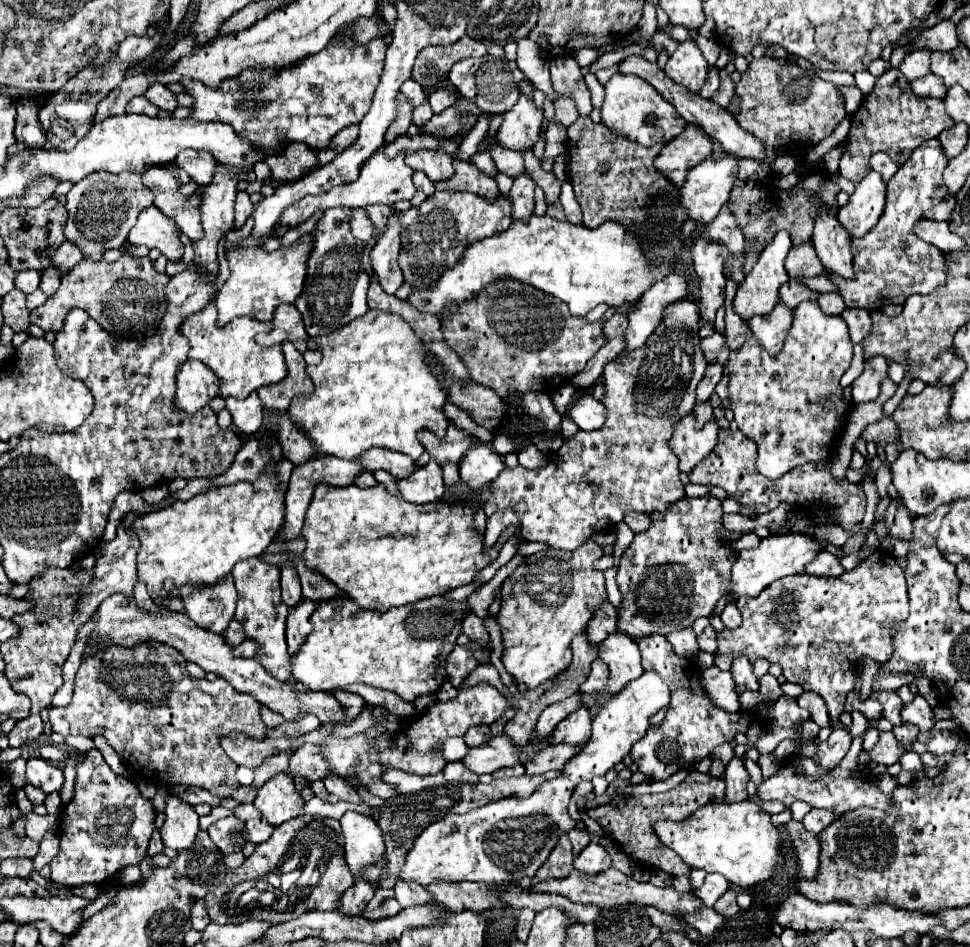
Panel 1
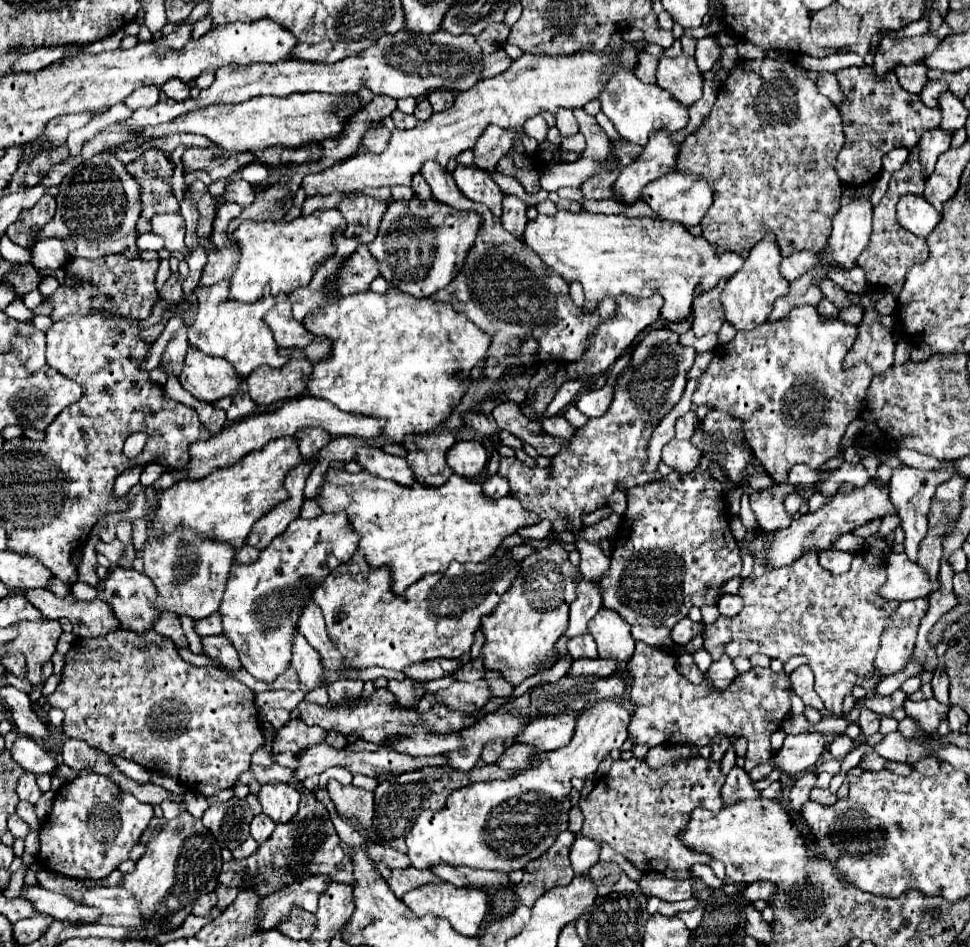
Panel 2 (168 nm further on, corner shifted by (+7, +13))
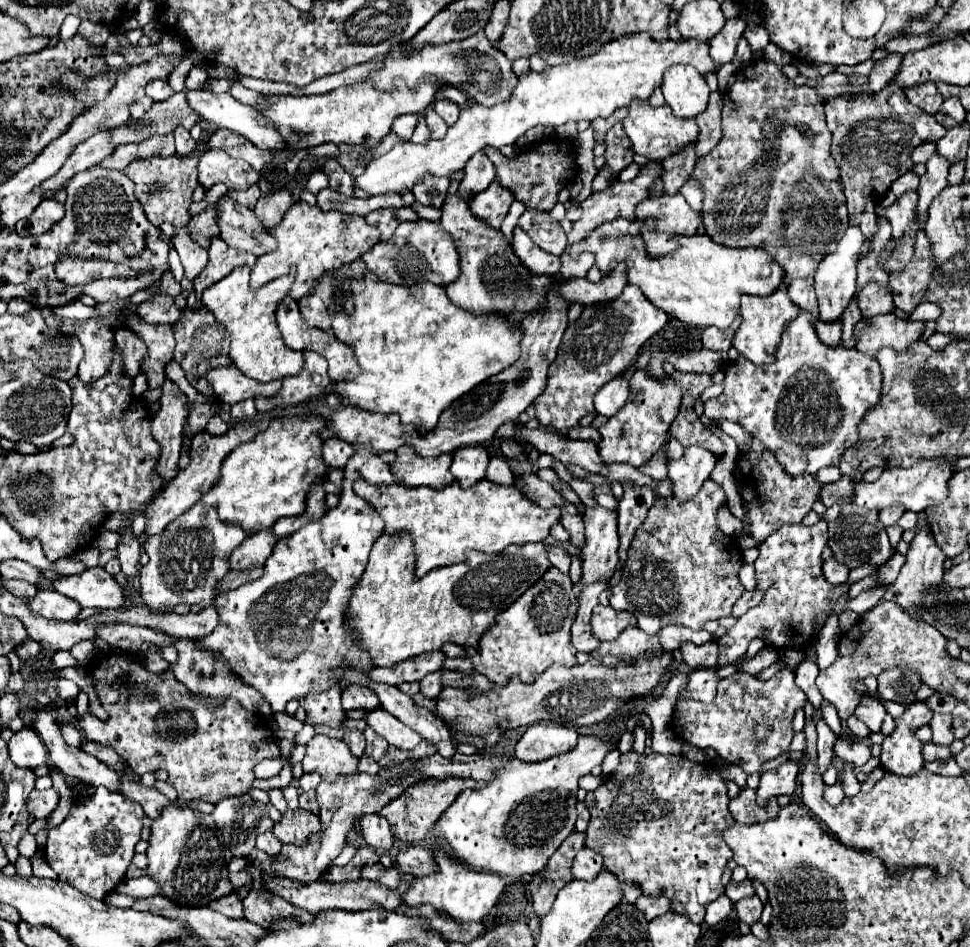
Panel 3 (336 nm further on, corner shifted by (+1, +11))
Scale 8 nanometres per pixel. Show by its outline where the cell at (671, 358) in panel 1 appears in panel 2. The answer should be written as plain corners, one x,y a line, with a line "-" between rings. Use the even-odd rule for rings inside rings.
667,327
647,331
633,347
629,365
617,375
607,413
575,429
573,439
551,457
549,467
529,467
517,457
501,457
499,475
509,481
511,497
519,499
527,511
537,513
539,519
551,521
553,533
579,531
581,517
607,505
607,497
621,489
619,479
643,473
651,433
681,399
695,355
695,349
683,347
679,333

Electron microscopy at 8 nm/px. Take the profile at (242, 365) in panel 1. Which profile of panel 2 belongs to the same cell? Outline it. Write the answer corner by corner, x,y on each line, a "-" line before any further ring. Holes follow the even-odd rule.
225,281
211,285
211,287
197,287
195,291
197,303
195,303
195,321
189,327
189,345
201,349
203,353
209,353
211,357
223,357
227,359
235,373
239,377
247,377
253,369
261,365
269,367
283,367
289,359
279,355
279,347
273,339
273,333
265,325
263,317
273,307
275,299
265,293
265,299
261,303
247,303
225,299

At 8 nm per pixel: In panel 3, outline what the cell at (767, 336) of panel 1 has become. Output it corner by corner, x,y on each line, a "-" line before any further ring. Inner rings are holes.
849,227
843,235
843,239
837,245
837,251
833,251
831,255
827,255
823,259
823,263
819,263
819,269
814,274
814,289
819,301
819,311
821,311
821,321
833,323
837,319
841,319
843,311
847,309
853,293
855,293
855,279
857,279
857,259
859,259
859,251
863,247
863,233
855,227

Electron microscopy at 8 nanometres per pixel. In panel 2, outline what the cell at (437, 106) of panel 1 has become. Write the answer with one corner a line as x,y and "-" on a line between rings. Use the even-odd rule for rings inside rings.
441,89
441,91
431,91
427,95
429,103
433,105
433,111
443,111
443,109
449,109
453,105
453,91
447,91
447,89

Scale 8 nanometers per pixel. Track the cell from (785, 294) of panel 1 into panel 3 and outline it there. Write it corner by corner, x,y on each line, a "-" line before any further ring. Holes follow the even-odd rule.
887,313
861,319
855,327
855,335
859,335
859,349
873,357
881,347
907,349
907,345
923,335
923,329
923,321
903,321
897,315

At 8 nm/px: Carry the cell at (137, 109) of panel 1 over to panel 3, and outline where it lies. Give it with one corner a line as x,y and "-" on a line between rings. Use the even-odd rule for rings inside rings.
153,79
147,83
147,95
153,97
155,101
165,101
173,95
175,91
169,87
169,83
165,79

